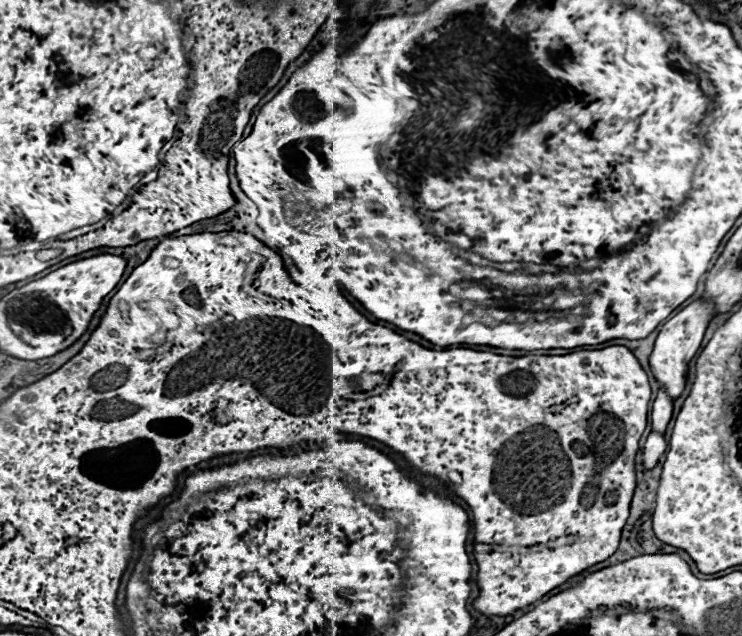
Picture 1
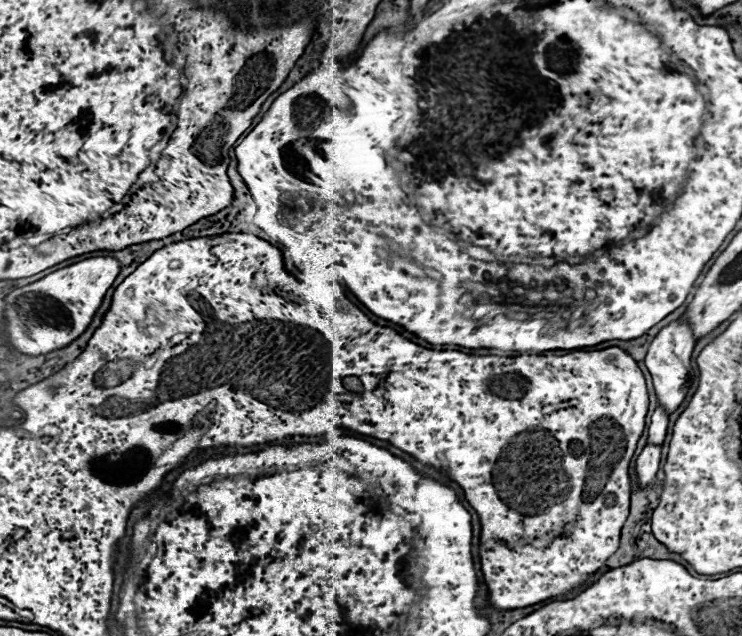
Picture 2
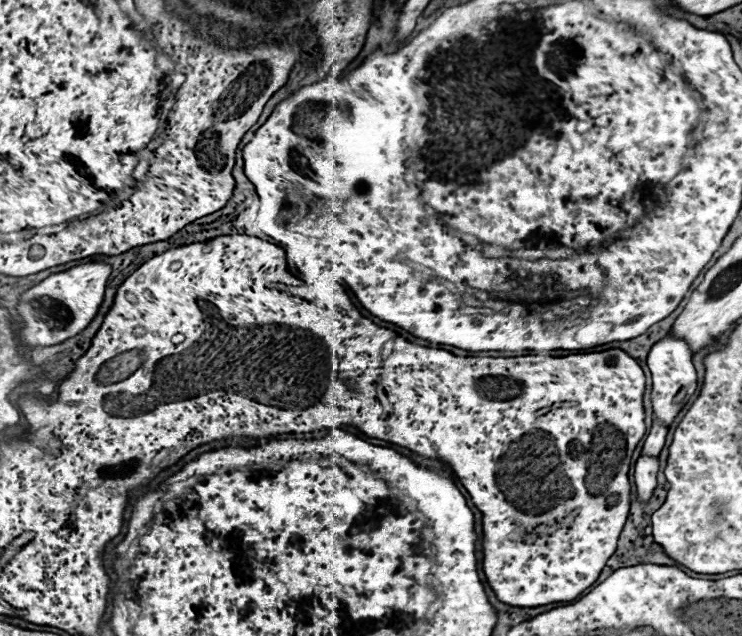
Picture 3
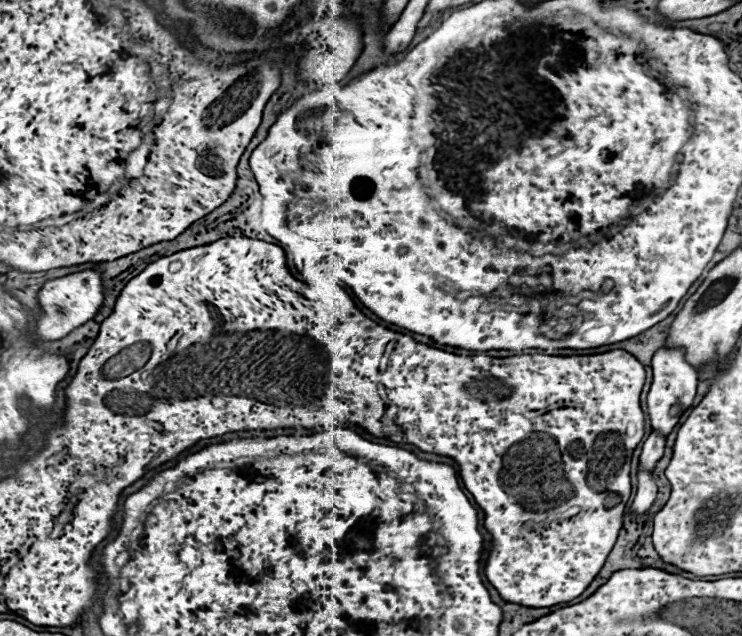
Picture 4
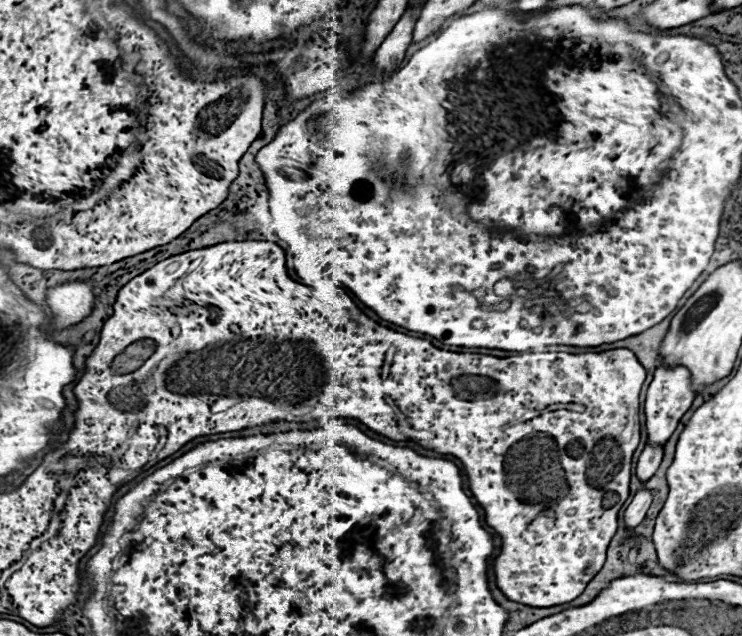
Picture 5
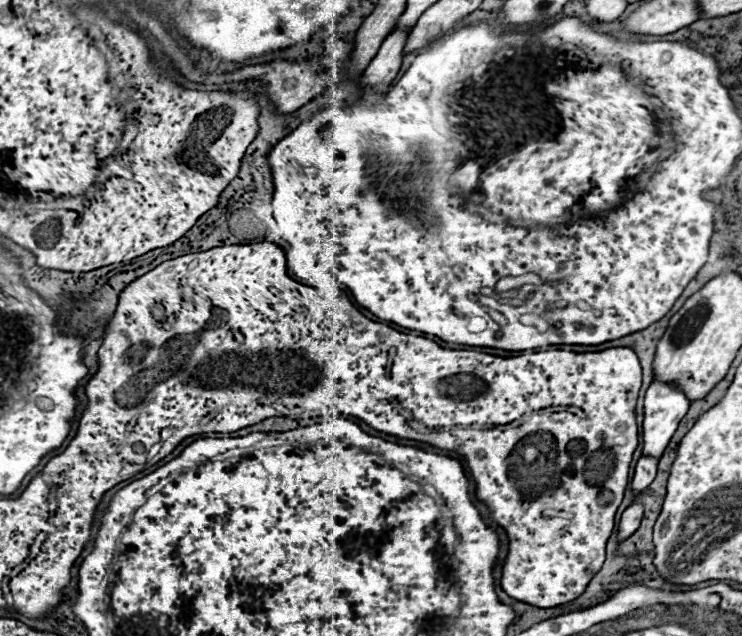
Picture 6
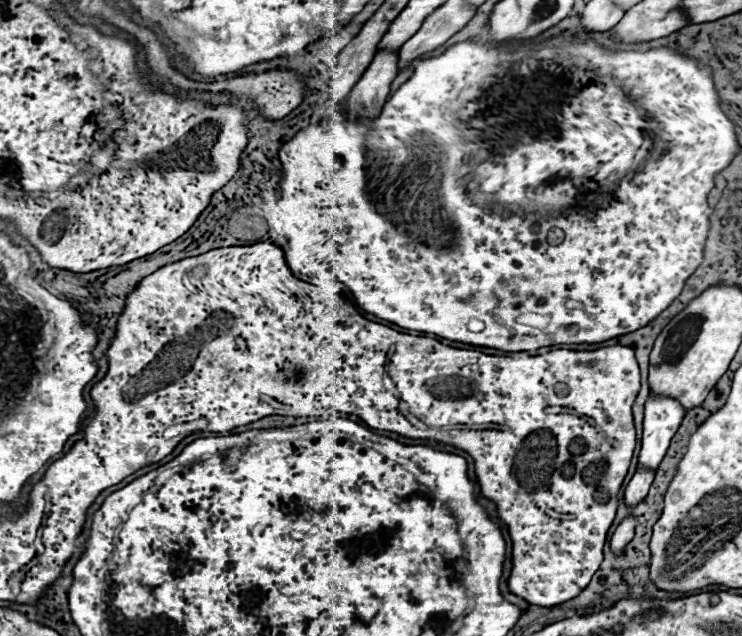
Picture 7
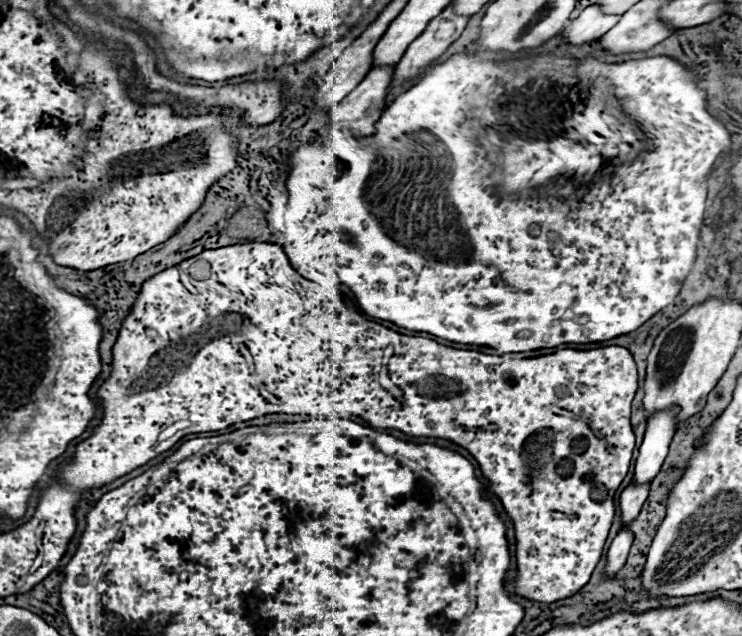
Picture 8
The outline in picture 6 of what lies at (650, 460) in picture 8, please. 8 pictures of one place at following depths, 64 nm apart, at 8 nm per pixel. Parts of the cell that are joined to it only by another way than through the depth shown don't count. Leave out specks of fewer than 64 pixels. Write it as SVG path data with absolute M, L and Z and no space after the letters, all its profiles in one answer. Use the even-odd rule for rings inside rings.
M654 380L646 390L644 400L644 450L646 456L660 458L668 446L678 422L688 412L690 400L686 394L674 386Z

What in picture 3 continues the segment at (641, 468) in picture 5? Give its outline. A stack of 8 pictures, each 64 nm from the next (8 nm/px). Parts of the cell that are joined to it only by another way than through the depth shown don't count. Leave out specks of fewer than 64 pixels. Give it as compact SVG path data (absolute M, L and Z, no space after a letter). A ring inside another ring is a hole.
M654 420L648 436L646 436L646 442L644 442L644 454L650 454L650 456L658 456L662 446L664 446L664 440L666 440L666 432L668 428L664 424L660 424L658 420Z

